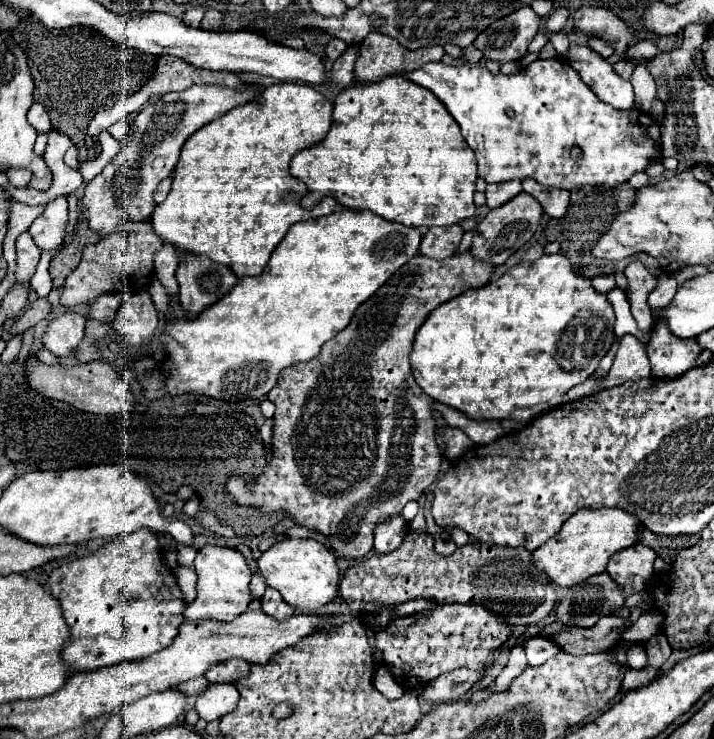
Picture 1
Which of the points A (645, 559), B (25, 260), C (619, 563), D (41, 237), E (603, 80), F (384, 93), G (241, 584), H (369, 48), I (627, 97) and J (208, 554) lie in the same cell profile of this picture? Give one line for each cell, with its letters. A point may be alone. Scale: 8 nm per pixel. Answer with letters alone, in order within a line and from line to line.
A C
B
D
E I
F
G J
H

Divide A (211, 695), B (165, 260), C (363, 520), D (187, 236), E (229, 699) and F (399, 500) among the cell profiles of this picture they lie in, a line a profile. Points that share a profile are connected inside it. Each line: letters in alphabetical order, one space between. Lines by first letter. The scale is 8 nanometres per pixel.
A E
B
C F
D

